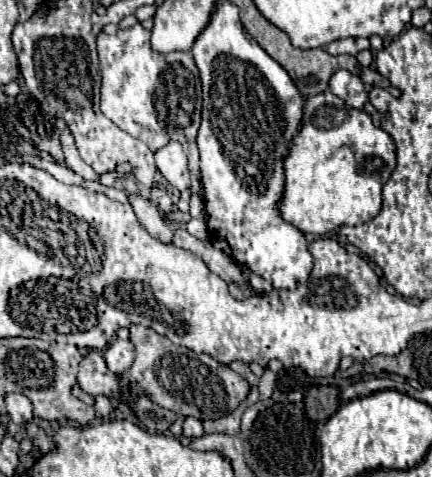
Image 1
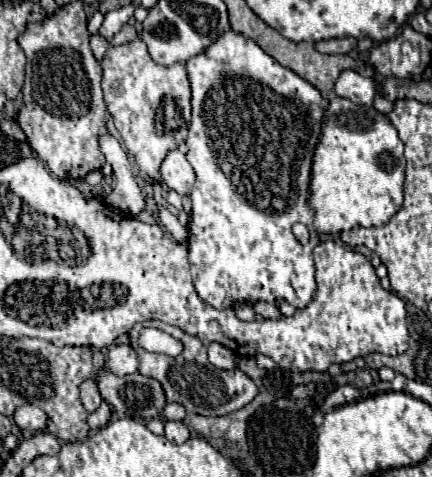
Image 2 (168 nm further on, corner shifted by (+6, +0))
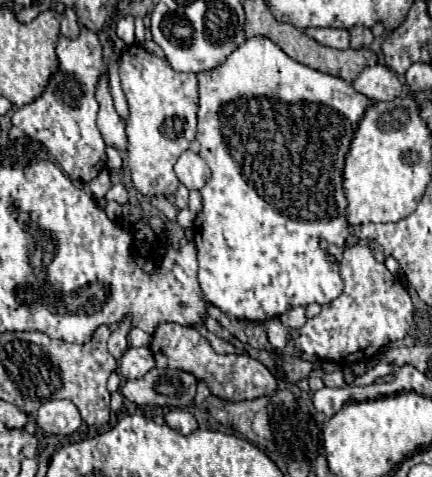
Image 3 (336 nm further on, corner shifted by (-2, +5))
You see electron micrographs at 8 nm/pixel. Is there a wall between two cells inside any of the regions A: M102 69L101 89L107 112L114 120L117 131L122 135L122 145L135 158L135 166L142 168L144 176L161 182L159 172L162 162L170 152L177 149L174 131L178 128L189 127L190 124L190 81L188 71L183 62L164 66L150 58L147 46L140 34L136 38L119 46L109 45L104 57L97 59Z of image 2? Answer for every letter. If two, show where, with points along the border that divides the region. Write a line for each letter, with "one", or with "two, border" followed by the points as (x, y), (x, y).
A: one

